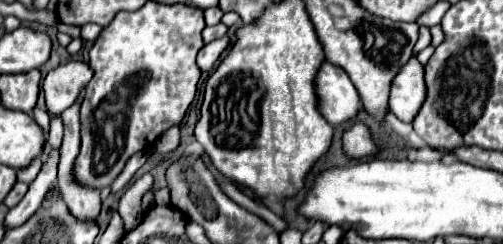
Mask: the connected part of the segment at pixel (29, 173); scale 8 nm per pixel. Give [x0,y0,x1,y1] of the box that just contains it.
[17,158,41,182]

